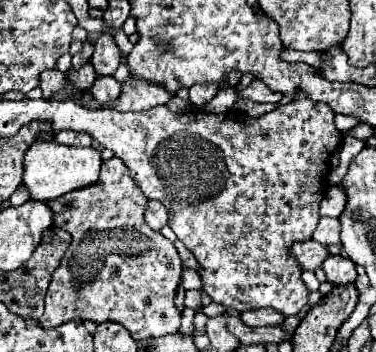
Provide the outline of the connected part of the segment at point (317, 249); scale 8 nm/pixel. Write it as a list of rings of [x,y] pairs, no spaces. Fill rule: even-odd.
[[[304,241],[304,243],[294,243],[292,245],[292,255],[300,261],[302,269],[308,269],[308,271],[316,271],[318,267],[322,267],[324,259],[330,257],[326,245],[318,243],[318,241]]]

